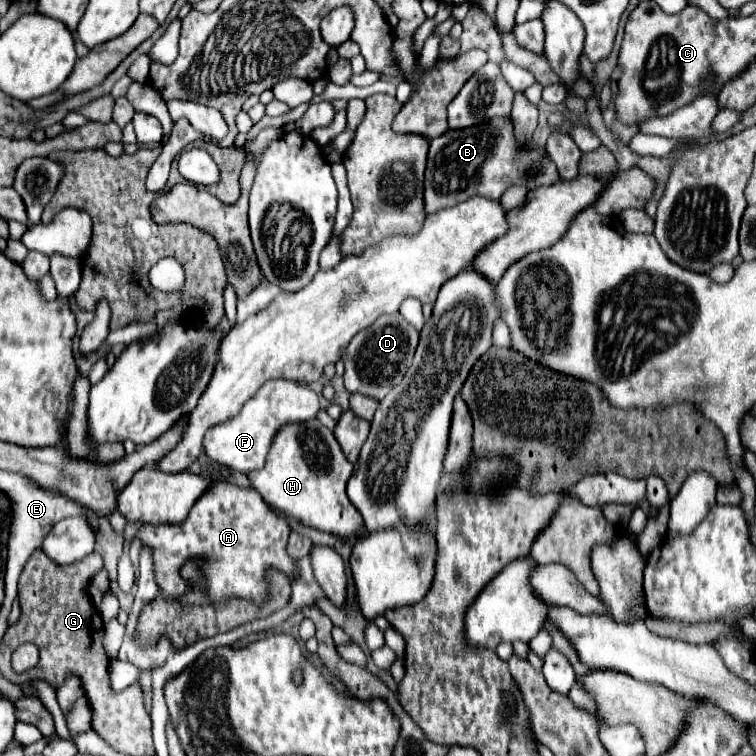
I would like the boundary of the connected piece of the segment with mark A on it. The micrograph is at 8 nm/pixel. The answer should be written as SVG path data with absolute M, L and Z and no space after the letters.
M216 481L208 487L208 491L196 501L192 507L190 515L178 523L178 525L142 525L136 533L136 537L142 541L142 545L152 549L152 559L154 559L154 575L156 575L156 585L160 593L166 597L182 597L188 591L192 591L192 583L180 579L178 565L184 565L188 559L202 559L204 563L200 565L200 575L204 577L204 589L210 599L210 603L222 603L232 597L242 597L250 600L256 605L264 605L268 599L268 583L266 575L270 569L276 569L284 573L286 577L298 575L296 561L290 559L286 545L288 545L288 535L290 535L290 525L286 517L276 515L254 489L242 489L226 481Z

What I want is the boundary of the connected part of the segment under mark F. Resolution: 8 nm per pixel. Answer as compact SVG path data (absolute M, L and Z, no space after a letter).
M286 379L268 381L260 387L260 391L256 391L252 399L248 399L248 403L242 407L242 411L234 419L228 419L220 425L212 425L206 431L204 453L220 465L226 465L240 473L250 473L254 469L264 467L264 459L268 455L272 437L282 425L310 421L316 417L318 409L320 409L318 397L308 385L286 381Z

